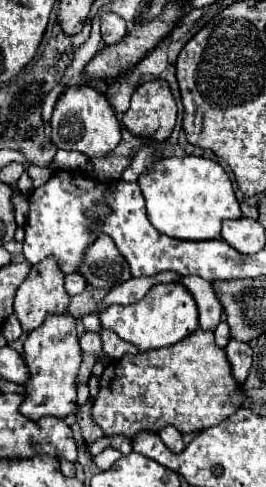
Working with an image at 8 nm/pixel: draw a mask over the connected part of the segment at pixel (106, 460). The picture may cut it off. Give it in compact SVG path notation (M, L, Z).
M106 449L106 451L102 451L100 455L94 457L94 463L96 463L100 469L110 469L110 467L114 465L114 461L118 461L120 457L122 457L120 451L116 451L116 449Z

